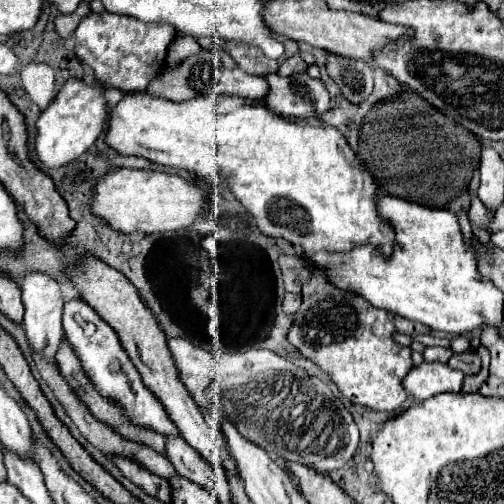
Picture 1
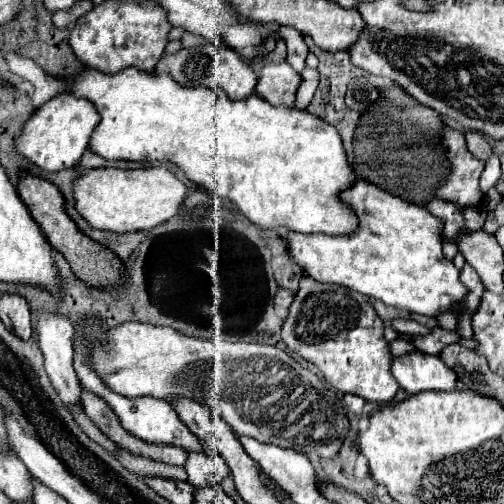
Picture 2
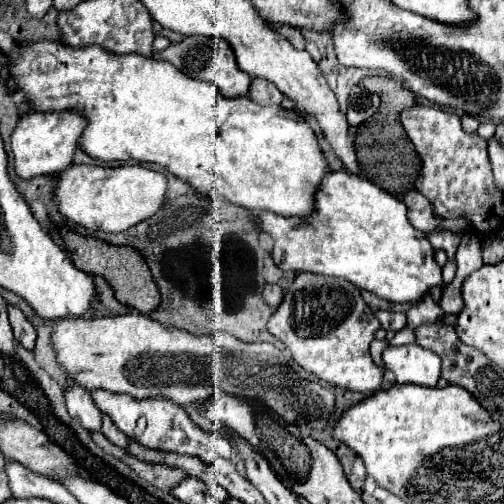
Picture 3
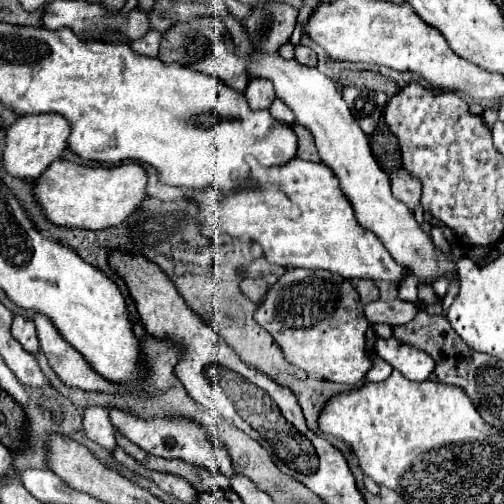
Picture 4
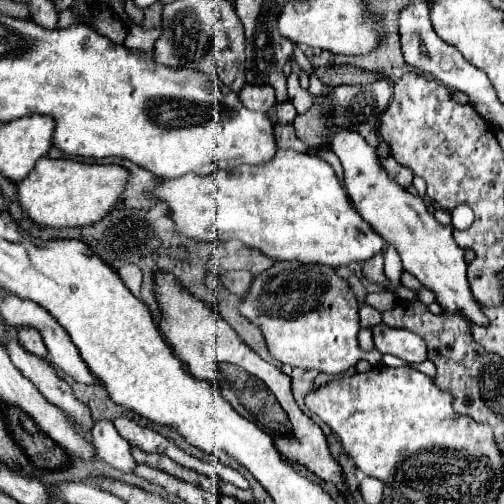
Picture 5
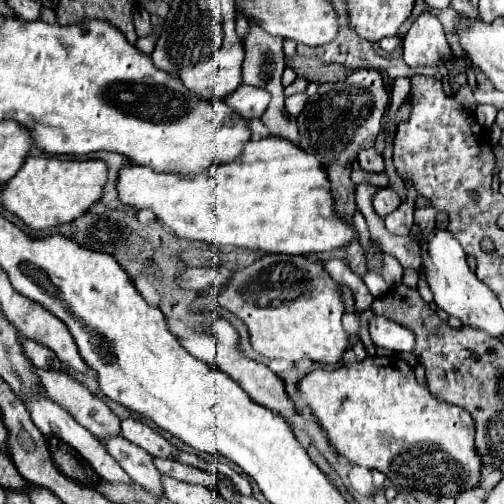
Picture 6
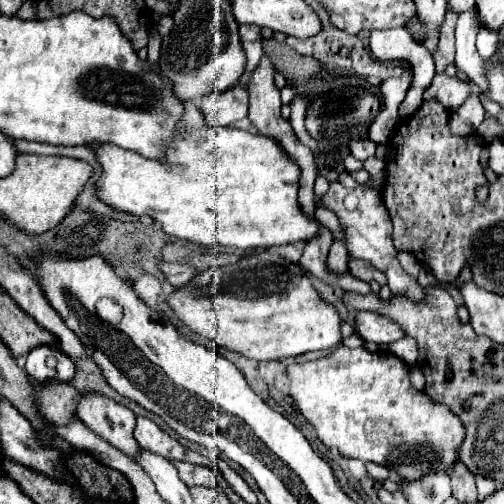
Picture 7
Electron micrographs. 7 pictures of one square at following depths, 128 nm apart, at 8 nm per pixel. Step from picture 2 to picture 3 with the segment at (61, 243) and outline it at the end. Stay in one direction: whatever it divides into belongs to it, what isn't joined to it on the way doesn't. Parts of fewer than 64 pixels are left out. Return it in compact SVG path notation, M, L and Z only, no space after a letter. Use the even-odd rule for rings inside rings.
M60 226L60 238L64 240L64 248L70 254L70 260L80 266L82 272L90 274L90 276L102 276L114 290L114 296L120 304L132 306L138 312L152 312L158 304L160 304L160 294L156 284L152 282L150 270L144 262L144 258L140 256L140 252L136 252L130 246L112 246L108 242L96 240L96 238L86 238L80 236L76 232L68 232L66 228Z

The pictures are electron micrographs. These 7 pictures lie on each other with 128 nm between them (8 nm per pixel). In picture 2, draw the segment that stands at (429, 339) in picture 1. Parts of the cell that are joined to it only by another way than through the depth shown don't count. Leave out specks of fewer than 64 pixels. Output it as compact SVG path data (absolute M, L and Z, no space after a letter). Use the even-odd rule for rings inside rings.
M392 320L392 328L402 332L402 334L408 334L408 336L424 336L424 334L430 334L430 328L428 326L422 326L418 324L416 320Z

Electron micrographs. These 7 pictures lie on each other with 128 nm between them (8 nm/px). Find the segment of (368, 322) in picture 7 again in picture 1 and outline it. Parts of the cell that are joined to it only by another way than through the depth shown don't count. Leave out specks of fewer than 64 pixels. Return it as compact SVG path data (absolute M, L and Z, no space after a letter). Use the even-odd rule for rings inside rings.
M422 362L404 378L404 388L416 400L428 400L444 392L460 392L464 374L440 362Z

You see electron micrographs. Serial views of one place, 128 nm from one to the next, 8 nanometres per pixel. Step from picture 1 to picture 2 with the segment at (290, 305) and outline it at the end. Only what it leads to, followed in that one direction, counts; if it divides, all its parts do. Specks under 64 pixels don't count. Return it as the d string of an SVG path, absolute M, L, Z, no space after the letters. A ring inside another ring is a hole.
M278 288L276 298L274 298L274 304L276 304L276 312L278 312L282 318L288 316L288 308L290 308L290 304L292 304L292 298L294 298L294 294L292 294L290 290Z

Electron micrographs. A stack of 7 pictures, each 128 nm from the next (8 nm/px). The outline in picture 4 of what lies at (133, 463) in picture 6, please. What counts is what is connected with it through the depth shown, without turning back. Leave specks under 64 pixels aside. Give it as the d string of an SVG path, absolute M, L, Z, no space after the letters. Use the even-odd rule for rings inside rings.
M90 406L90 408L84 408L82 412L82 424L84 424L84 432L86 436L100 444L102 448L106 448L108 452L116 446L116 440L114 440L114 426L108 418L108 410L106 408L100 408L100 406Z

